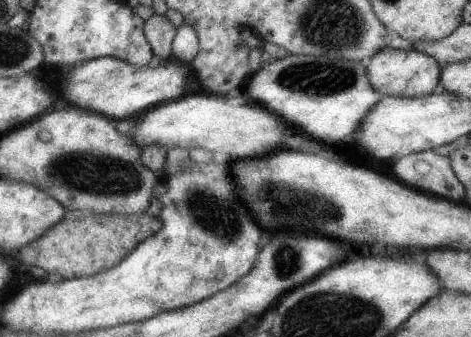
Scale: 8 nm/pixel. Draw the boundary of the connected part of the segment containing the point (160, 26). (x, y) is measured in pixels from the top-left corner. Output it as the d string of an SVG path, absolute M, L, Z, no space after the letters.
M152 15L143 23L145 38L155 56L161 61L172 58L172 40L176 28L169 23L165 16Z

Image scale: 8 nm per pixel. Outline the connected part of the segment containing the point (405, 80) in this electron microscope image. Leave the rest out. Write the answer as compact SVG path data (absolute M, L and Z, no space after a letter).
M379 50L367 64L367 80L375 92L393 94L394 97L417 98L433 94L440 82L441 66L438 62L418 50Z

